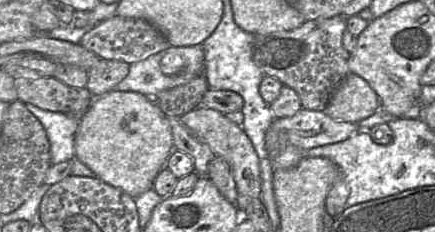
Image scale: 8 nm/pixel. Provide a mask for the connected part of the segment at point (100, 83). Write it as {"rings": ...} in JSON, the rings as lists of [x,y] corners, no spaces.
{"rings":[[[100,58],[99,62],[88,70],[86,88],[93,96],[101,96],[114,89],[128,74],[130,64],[119,60]]]}

